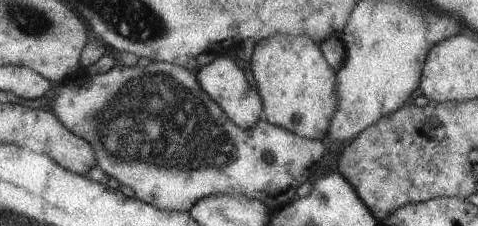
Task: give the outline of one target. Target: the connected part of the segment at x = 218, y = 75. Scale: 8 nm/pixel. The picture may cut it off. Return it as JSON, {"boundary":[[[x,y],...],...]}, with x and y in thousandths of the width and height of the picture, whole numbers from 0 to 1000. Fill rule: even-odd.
{"boundary":[[[454,239],[437,283],[414,296],[410,314],[414,319],[416,381],[425,407],[431,407],[441,442],[456,456],[487,549],[508,575],[521,575],[533,558],[533,540],[546,522],[546,442],[533,416],[536,398],[525,398],[525,381],[513,363],[504,310],[492,292],[492,257]]]}

